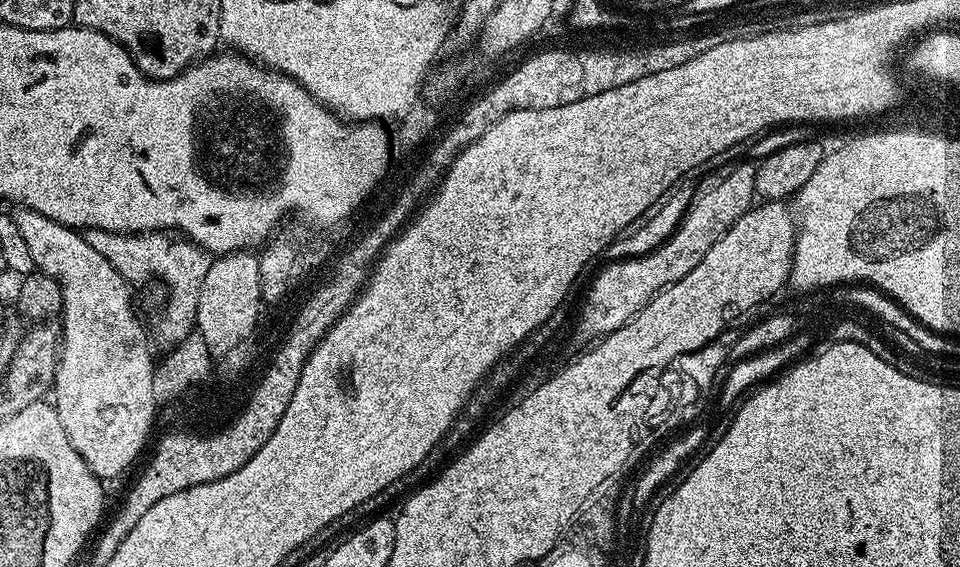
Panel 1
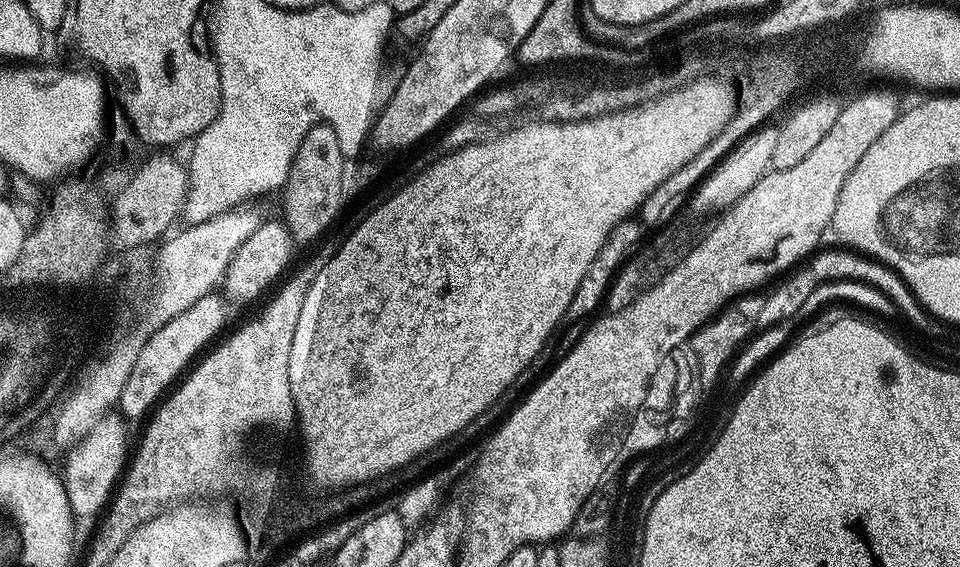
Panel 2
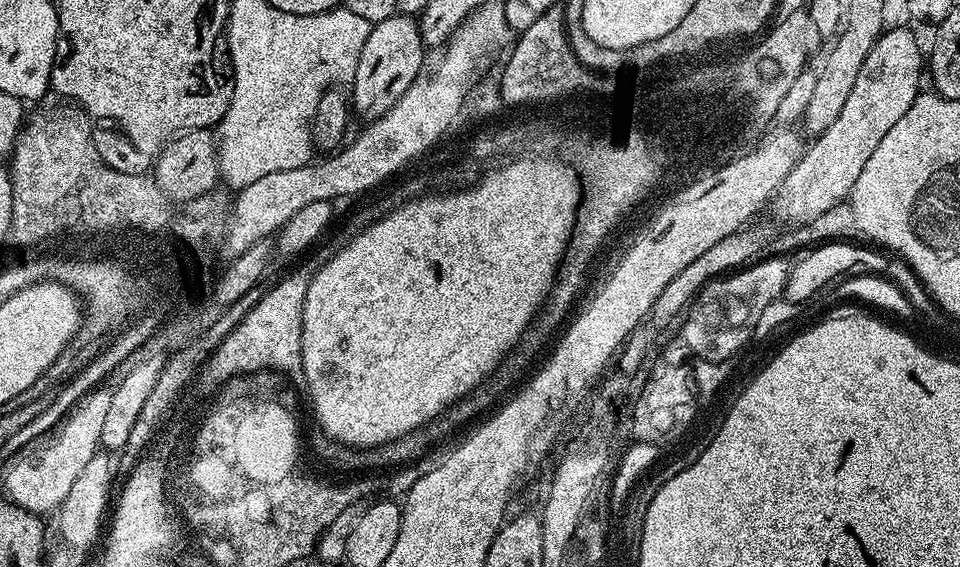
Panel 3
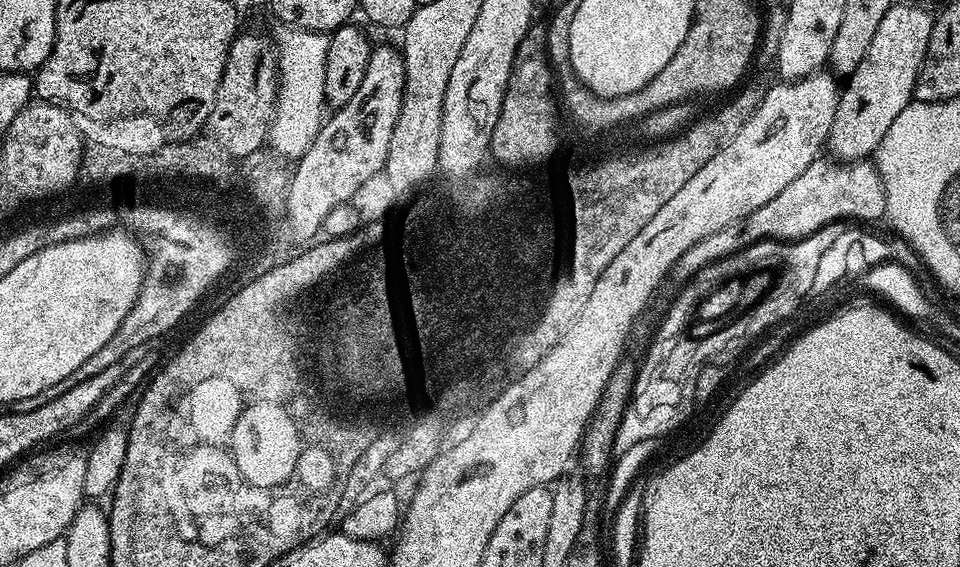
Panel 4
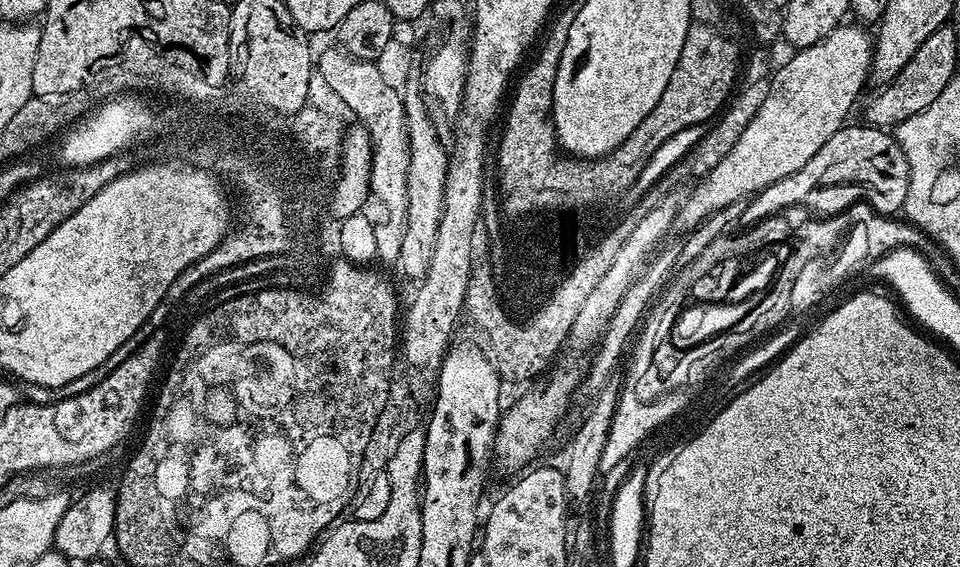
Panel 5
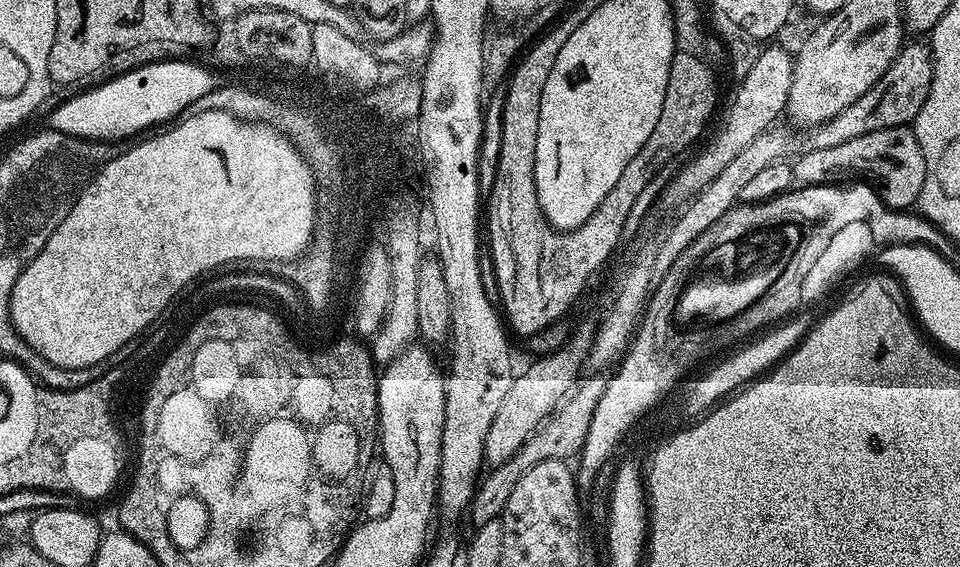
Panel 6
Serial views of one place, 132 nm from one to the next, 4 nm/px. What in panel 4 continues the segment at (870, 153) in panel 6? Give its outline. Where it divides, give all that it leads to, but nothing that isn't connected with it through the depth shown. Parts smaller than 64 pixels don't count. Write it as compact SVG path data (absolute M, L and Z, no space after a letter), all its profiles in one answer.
M832 158L818 159L810 166L806 166L806 170L802 170L802 174L798 174L798 178L794 178L794 182L790 182L790 186L785 186L779 194L774 194L774 198L770 198L770 202L766 202L766 206L758 206L758 210L750 210L750 214L738 218L738 222L725 226L723 230L714 230L714 234L706 234L706 238L694 242L694 246L690 246L690 250L686 250L686 254L682 254L682 258L678 258L678 262L672 267L671 283L683 286L690 278L694 278L694 274L698 274L698 270L702 270L702 266L710 266L710 262L718 262L754 242L801 240L815 234L828 224L847 221L849 219L847 216L857 216L860 220L876 220L884 216L884 183L880 181L875 163L868 160L837 162Z

